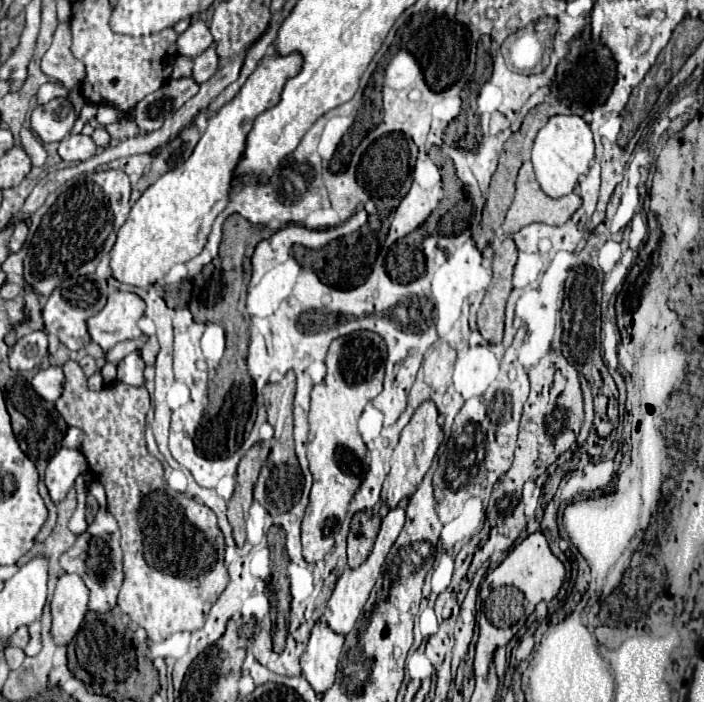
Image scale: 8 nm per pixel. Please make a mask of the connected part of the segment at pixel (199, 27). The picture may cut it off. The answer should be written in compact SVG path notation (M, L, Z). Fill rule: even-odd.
M195 21L193 25L187 27L185 33L181 33L177 37L177 53L183 57L191 57L195 59L197 55L201 55L209 45L213 43L213 35L209 31L209 27L203 21Z

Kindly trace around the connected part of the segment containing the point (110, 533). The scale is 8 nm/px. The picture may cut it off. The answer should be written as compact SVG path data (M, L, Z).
M101 509L95 517L95 521L89 525L89 529L77 537L75 545L61 557L61 567L67 573L77 573L87 589L91 591L89 595L89 609L97 613L107 613L111 607L117 603L117 593L123 583L123 563L121 563L121 547L119 547L119 527L115 517Z

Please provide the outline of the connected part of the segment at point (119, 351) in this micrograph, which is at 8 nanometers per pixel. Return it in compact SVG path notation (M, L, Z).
M141 335L139 339L133 339L133 341L121 341L121 343L117 343L111 351L107 351L105 361L113 363L113 365L117 365L125 355L129 355L129 353L131 353L131 351L135 351L135 349L141 349L145 341L147 341L147 335Z

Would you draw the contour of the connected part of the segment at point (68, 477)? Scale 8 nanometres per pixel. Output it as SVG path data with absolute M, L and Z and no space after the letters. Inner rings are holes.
M61 447L49 461L45 471L45 485L51 493L51 499L59 503L65 499L67 491L75 485L75 479L81 471L87 469L87 459L79 449Z

